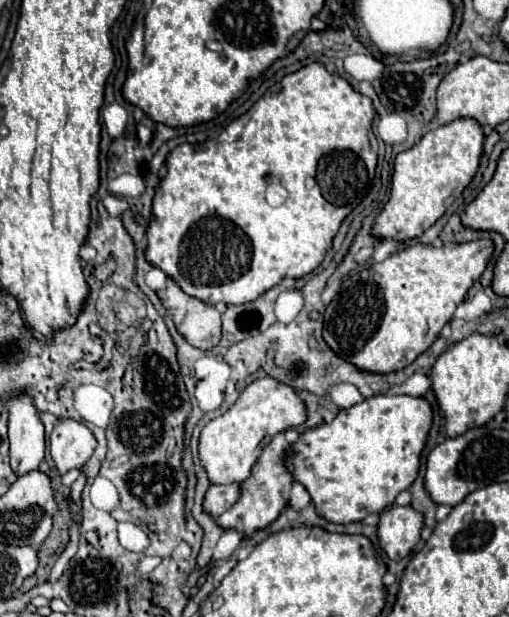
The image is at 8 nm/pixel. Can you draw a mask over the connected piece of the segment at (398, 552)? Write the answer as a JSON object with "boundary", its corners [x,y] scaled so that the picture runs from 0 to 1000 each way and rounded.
{"boundary":[[[764,822],[749,831],[745,880],[764,906],[796,906],[827,877],[827,857],[835,851],[831,831],[811,822]]]}

